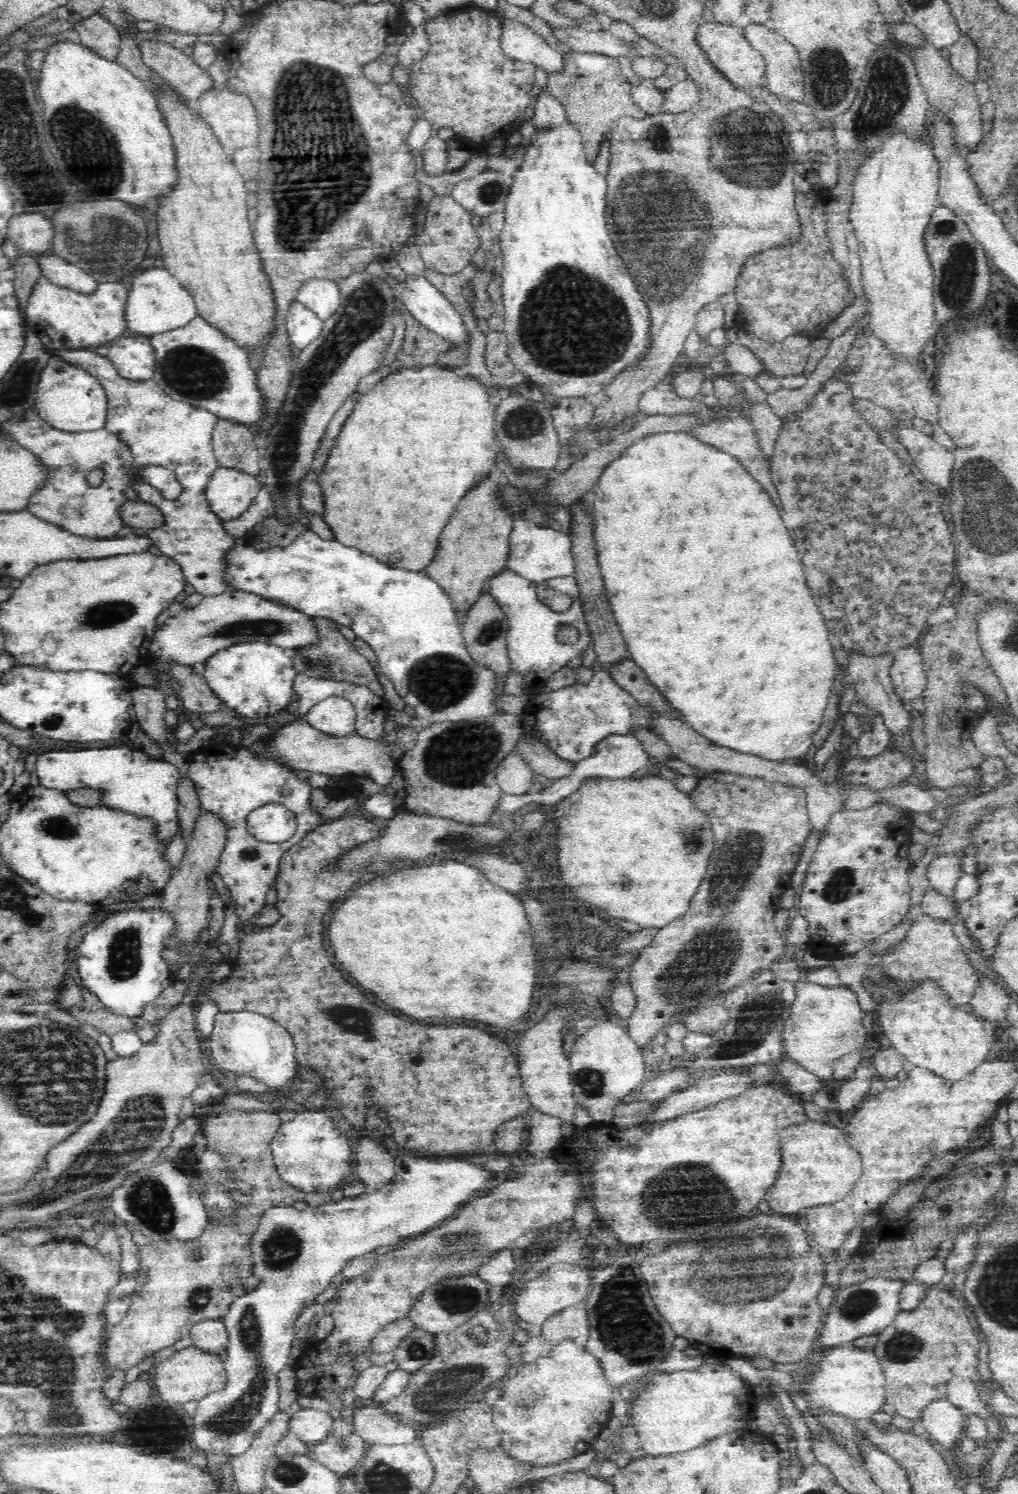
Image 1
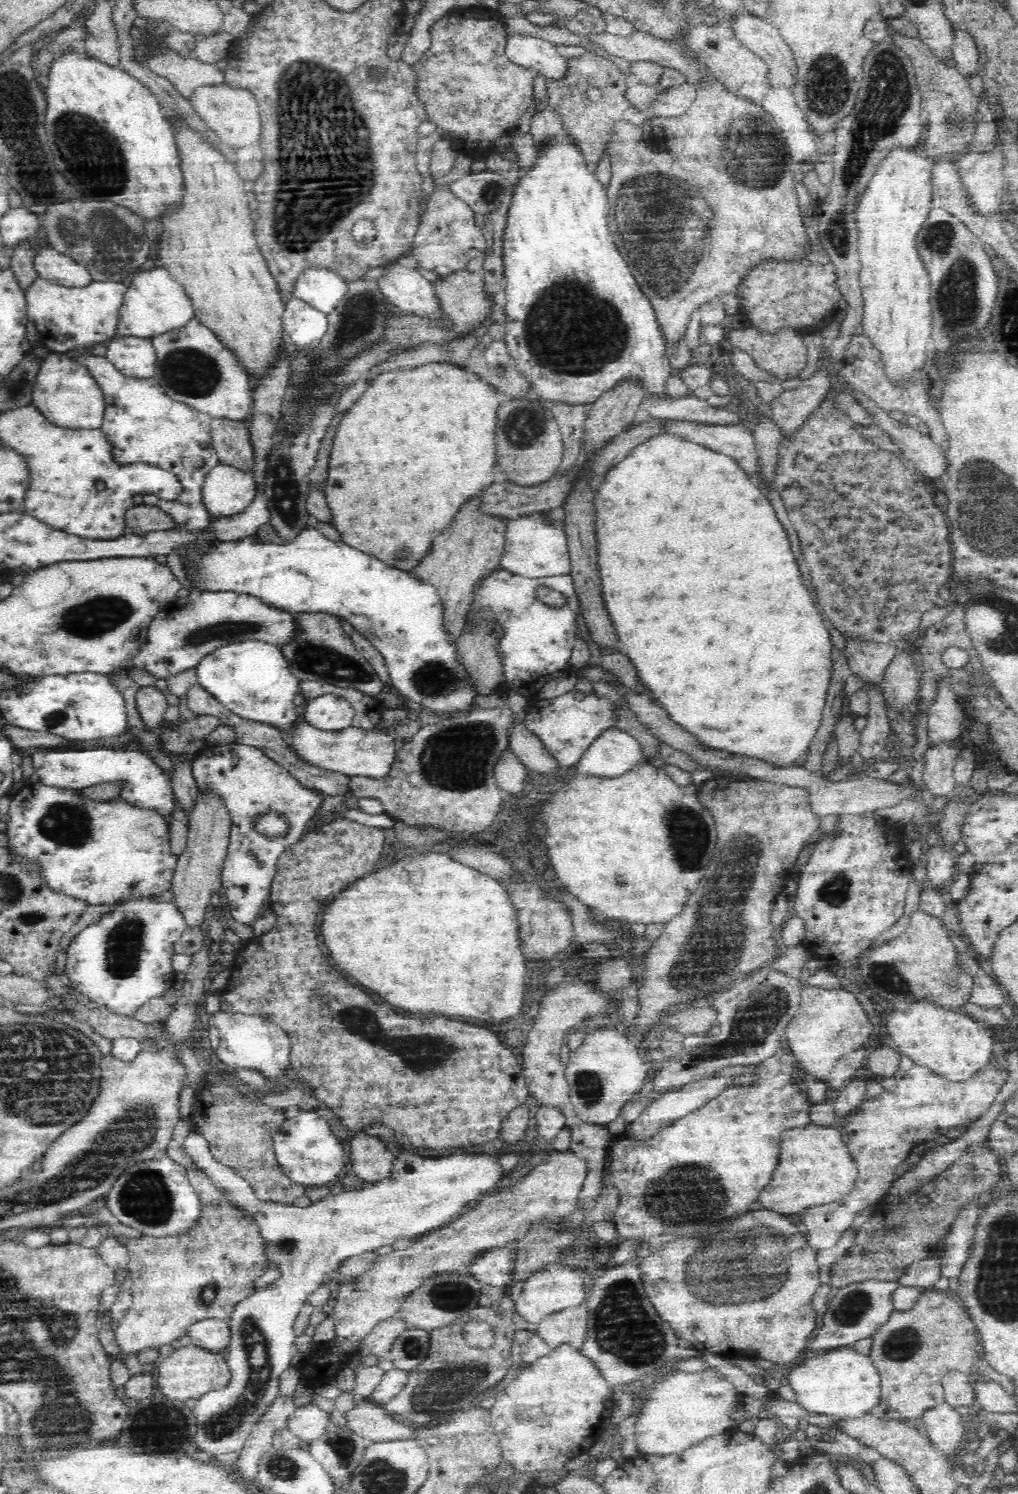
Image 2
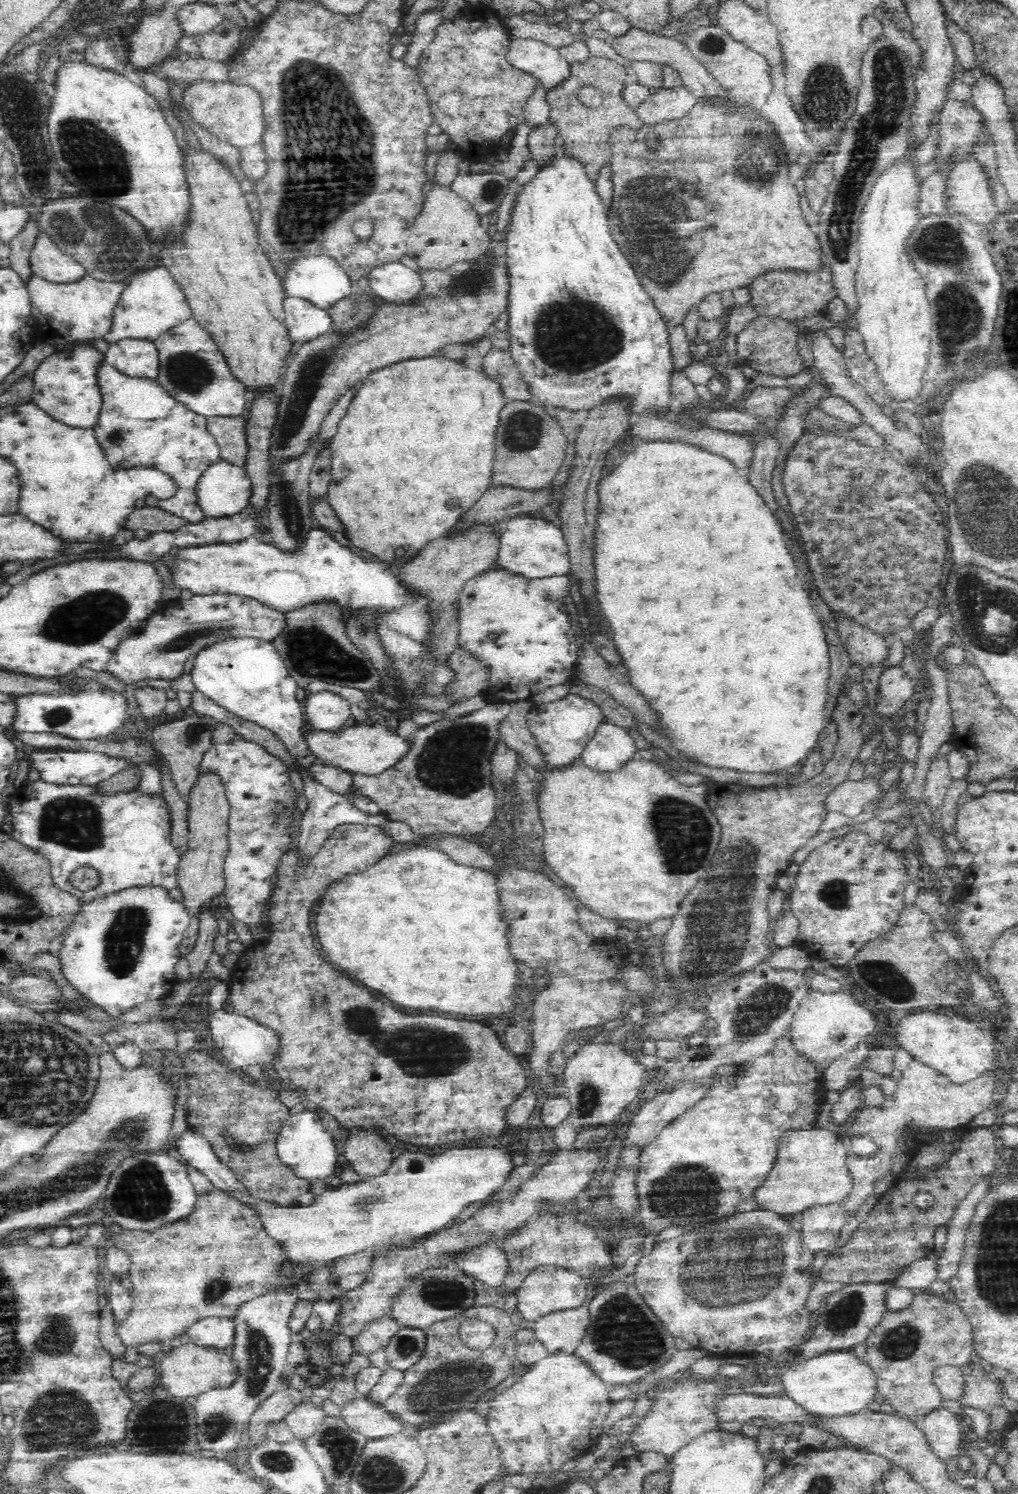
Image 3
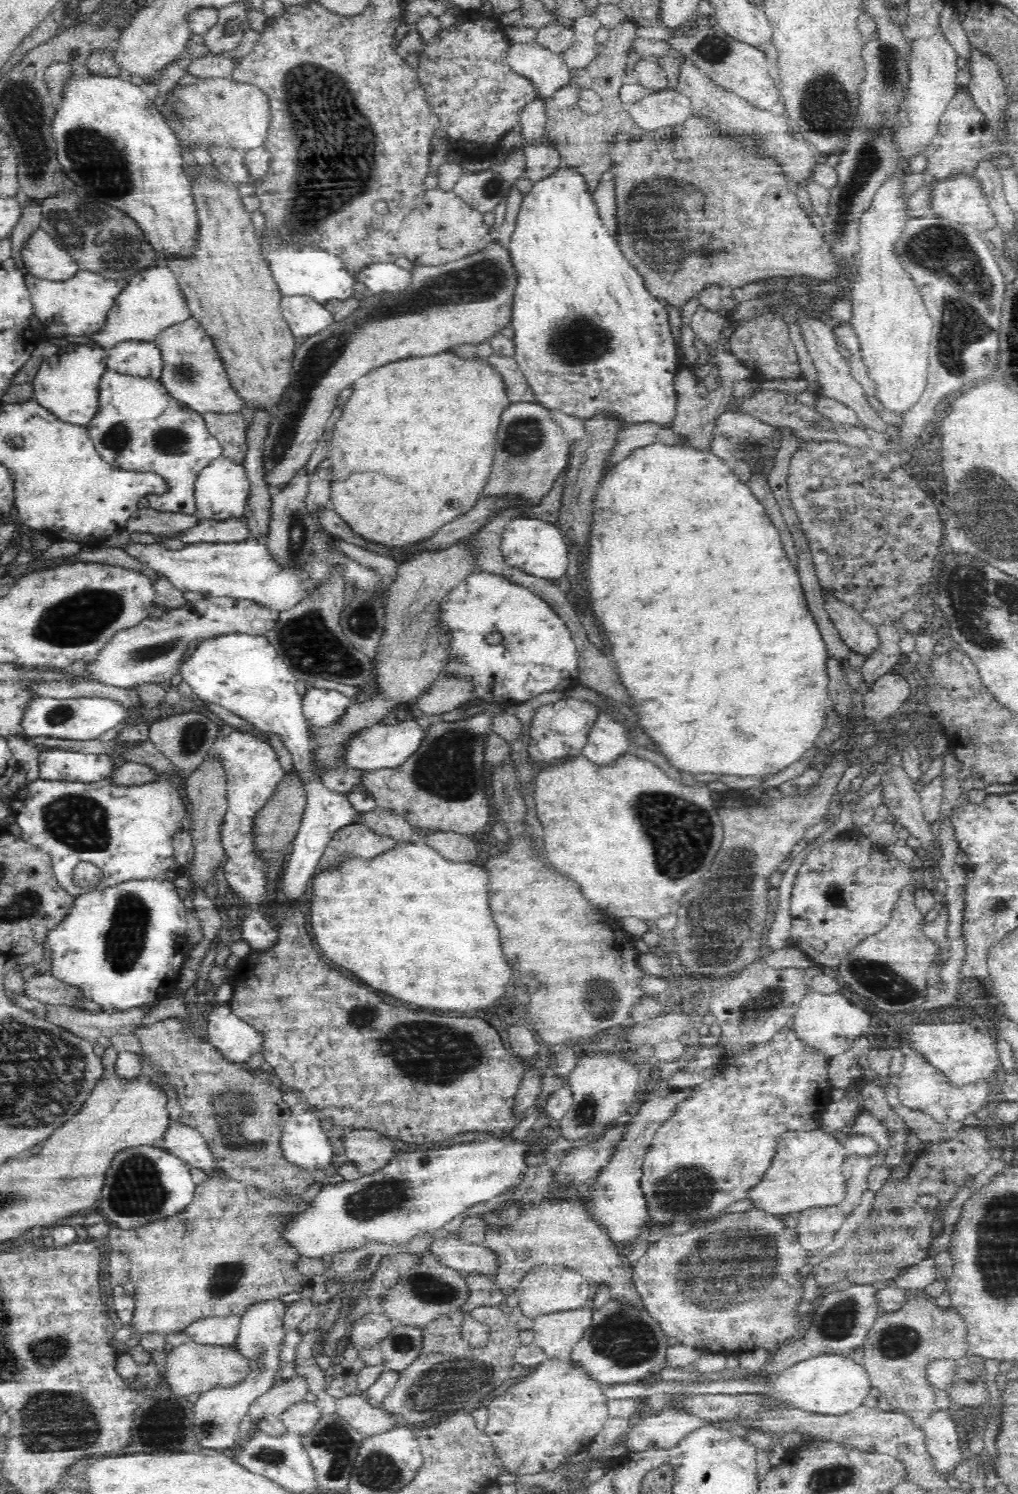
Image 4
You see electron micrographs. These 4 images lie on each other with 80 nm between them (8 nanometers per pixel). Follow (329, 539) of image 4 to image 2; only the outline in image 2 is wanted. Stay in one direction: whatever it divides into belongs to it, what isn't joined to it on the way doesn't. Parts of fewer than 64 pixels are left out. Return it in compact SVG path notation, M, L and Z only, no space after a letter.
M309 527L304 533L298 536L298 539L290 545L284 544L265 544L256 538L247 537L246 539L241 539L236 542L226 542L218 544L218 546L213 546L210 548L200 548L200 550L190 550L185 554L185 559L183 560L183 566L186 574L186 582L192 586L191 590L197 590L198 592L236 592L238 594L246 594L258 598L262 603L273 607L274 609L284 610L290 614L298 612L328 612L334 614L342 620L350 622L354 629L360 629L368 635L368 639L376 645L376 649L386 657L386 665L388 665L389 670L389 681L392 686L396 688L399 692L399 697L403 700L408 698L408 700L413 700L421 704L422 708L430 710L433 714L438 714L438 712L449 712L450 716L461 716L468 714L472 709L476 709L472 704L474 704L474 698L478 696L476 692L473 692L469 688L469 684L465 681L465 668L459 664L457 656L455 656L455 650L457 649L456 644L449 642L447 640L447 632L442 628L442 603L440 603L440 598L435 594L435 588L429 584L422 584L417 578L413 578L409 571L394 568L385 562L380 562L372 556L366 556L364 552L352 548L343 541L333 542L328 540L326 536L322 536L318 530Z

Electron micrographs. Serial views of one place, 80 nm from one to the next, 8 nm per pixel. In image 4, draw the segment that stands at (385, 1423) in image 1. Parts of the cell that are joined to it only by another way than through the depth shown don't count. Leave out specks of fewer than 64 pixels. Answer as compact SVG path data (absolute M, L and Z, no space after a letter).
M358 1392L337 1398L335 1402L335 1413L364 1437L388 1432L400 1419L386 1412L384 1408L374 1408Z

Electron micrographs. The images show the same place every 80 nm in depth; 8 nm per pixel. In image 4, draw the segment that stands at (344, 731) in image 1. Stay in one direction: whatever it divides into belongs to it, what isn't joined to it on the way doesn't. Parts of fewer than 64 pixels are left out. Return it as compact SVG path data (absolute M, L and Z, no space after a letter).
M307 685L302 696L303 715L312 727L332 724L343 715L351 703L350 697L330 688L314 688Z

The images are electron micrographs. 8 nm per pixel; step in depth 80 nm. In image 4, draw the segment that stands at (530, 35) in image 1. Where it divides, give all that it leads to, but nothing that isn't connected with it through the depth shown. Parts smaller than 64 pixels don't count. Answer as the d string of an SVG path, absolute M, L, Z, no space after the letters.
M533 42L510 43L508 64L516 74L531 82L537 98L546 101L571 80L571 69L560 55L550 53L541 44Z

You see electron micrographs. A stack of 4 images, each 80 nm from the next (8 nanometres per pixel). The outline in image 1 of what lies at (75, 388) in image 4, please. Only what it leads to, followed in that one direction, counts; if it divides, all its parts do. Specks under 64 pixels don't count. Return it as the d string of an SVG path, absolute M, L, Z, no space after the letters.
M52 354L39 376L34 409L50 426L66 432L95 431L105 428L107 394L104 387L85 368Z

